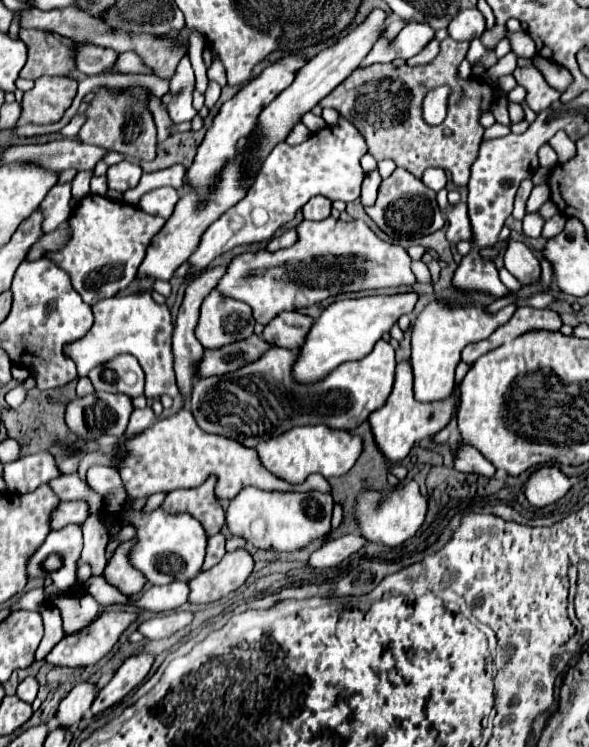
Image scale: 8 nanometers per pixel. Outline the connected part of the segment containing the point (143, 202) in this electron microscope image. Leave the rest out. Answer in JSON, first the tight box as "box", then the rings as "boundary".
{"box":[140,188,178,218],"boundary":[[[156,188],[148,194],[144,194],[140,198],[140,208],[148,214],[154,214],[154,216],[162,216],[162,218],[170,218],[176,202],[178,202],[178,192],[174,188]]]}

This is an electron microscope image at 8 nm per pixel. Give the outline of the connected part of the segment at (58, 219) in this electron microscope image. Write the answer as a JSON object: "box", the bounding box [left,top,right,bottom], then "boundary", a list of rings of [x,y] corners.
{"box":[40,182,72,232],"boundary":[[[70,182],[68,184],[54,184],[50,188],[50,192],[46,194],[46,198],[42,200],[40,208],[42,208],[42,228],[44,232],[52,232],[56,230],[62,222],[66,222],[72,214],[72,206],[70,206],[72,194],[70,194]]]}

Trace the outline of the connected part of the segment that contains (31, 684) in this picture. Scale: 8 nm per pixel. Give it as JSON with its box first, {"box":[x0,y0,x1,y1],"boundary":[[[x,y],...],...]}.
{"box":[16,678,38,704],"boundary":[[[26,678],[26,680],[22,680],[22,682],[18,684],[16,696],[18,696],[20,700],[32,704],[34,698],[36,698],[36,692],[38,692],[38,682],[36,682],[36,678]]]}

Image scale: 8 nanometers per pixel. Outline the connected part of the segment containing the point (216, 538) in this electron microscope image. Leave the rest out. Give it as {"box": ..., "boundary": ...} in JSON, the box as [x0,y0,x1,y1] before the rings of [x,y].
{"box":[202,534,226,570],"boundary":[[[214,534],[214,536],[208,538],[208,552],[206,552],[206,560],[204,560],[202,570],[212,568],[214,564],[218,564],[224,558],[224,554],[226,554],[224,546],[226,546],[224,534]]]}

